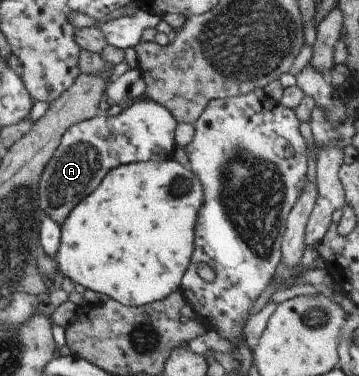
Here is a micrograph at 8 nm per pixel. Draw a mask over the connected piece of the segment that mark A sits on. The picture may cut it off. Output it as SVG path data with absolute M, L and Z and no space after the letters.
M146 98L115 116L100 113L93 119L71 126L41 176L41 209L62 227L74 208L102 184L111 170L128 163L162 162L174 158L178 147L178 125L178 119L168 108L154 99Z

